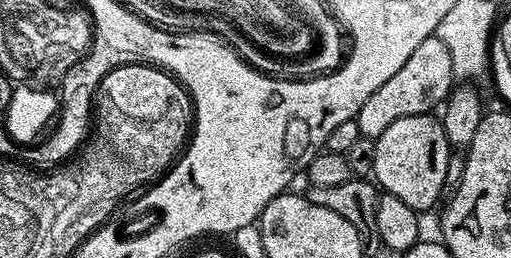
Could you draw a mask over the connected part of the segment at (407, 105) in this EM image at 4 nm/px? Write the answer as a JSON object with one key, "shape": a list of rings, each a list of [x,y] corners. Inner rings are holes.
{"shape":[[[436,35],[423,39],[419,47],[411,54],[411,59],[379,87],[363,103],[361,110],[357,112],[356,120],[362,137],[376,138],[395,123],[395,119],[407,119],[407,115],[419,115],[420,113],[433,113],[444,102],[445,98],[453,92],[455,88],[455,78],[452,69],[451,51],[447,49],[447,44]]]}

